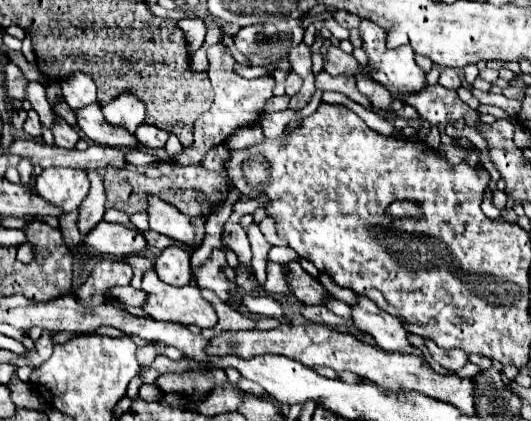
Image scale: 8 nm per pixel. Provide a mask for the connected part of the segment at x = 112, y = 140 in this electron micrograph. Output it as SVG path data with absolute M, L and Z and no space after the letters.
M88 104L84 110L76 110L76 124L96 144L102 146L138 146L136 136L122 128L112 128L100 110L100 104Z

